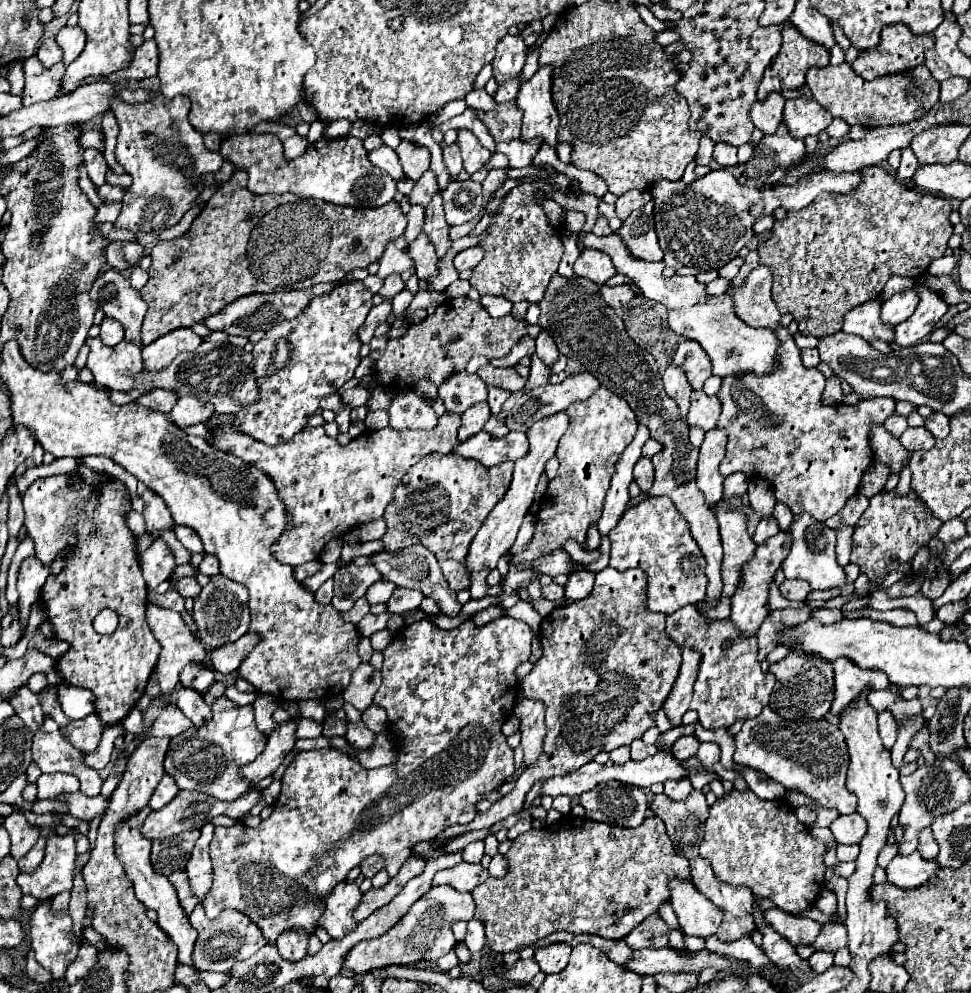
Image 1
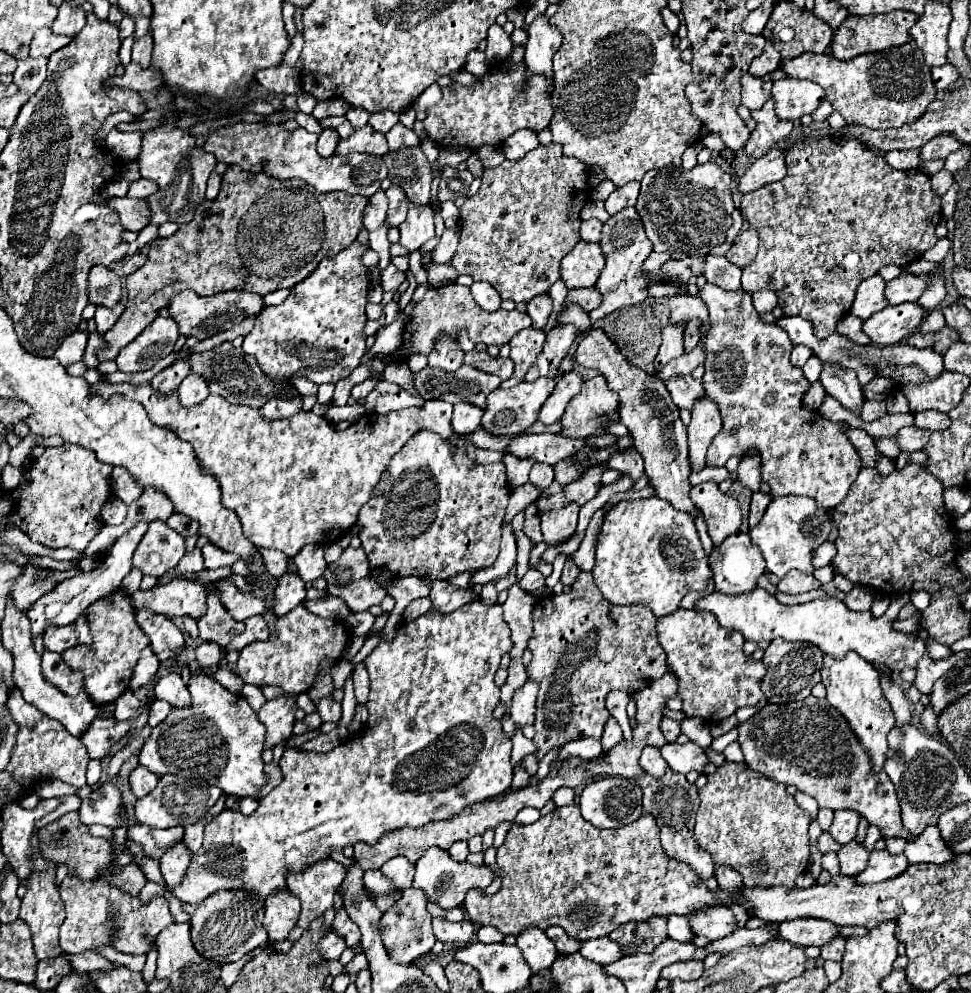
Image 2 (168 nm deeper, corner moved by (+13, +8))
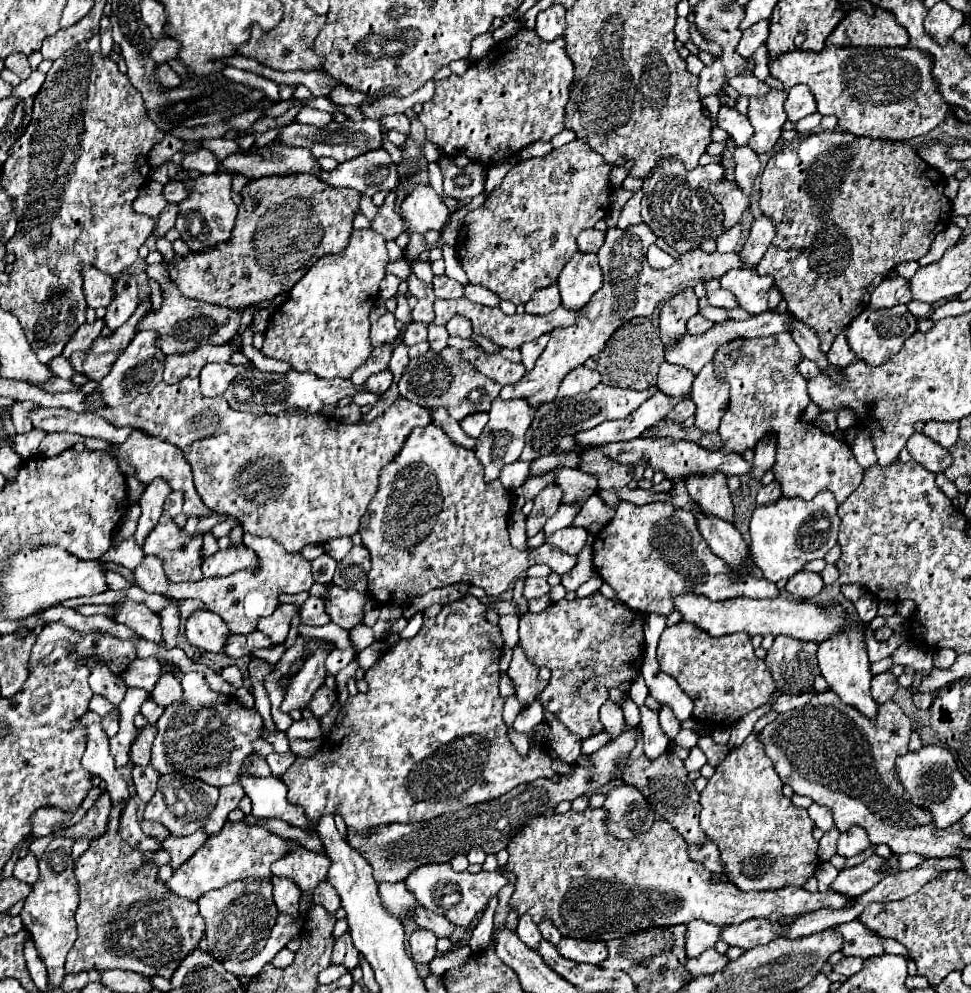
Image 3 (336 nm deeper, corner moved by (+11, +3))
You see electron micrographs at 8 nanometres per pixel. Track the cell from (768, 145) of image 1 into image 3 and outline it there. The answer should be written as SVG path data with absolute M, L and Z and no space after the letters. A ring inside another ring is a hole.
M771 89L763 97L753 97L749 101L749 119L753 123L753 137L749 139L749 147L755 153L767 153L781 137L781 127L787 121L783 103L787 99L787 91Z

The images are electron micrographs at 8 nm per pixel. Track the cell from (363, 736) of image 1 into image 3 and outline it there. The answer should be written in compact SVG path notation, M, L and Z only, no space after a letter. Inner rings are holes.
M321 685L321 687L317 689L317 693L311 697L311 701L307 703L307 709L309 709L315 717L323 717L323 715L331 709L333 701L335 701L333 691L331 691L329 687Z

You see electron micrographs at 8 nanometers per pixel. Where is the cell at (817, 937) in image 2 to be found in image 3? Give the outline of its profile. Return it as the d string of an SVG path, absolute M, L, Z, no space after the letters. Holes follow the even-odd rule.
M857 919L851 921L851 923L837 925L835 929L845 939L845 943L843 943L843 953L845 955L871 959L871 957L879 957L879 955L885 953L883 937L879 937L875 931L871 931L867 925L863 925Z

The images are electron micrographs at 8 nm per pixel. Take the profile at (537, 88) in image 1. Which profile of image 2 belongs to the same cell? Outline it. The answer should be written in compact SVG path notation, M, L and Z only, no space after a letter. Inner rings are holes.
M537 16L527 30L527 50L525 50L525 74L535 76L543 74L547 82L553 82L553 54L561 46L561 34L555 26L549 24L547 16Z

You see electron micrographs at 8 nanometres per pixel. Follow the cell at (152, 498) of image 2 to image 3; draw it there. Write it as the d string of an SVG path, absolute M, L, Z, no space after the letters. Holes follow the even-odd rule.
M173 491L173 493L167 497L165 513L169 513L171 519L183 529L183 525L187 523L187 515L183 513L183 491Z

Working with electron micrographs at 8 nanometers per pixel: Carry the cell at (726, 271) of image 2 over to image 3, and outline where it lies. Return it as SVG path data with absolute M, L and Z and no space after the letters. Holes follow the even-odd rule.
M731 269L719 281L723 289L729 289L737 297L739 305L749 315L759 315L769 309L767 299L769 299L769 289L775 283L773 277L759 275L753 269Z

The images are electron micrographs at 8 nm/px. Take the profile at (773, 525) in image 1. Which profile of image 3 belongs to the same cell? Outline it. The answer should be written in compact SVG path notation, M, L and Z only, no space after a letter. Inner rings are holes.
M771 481L769 485L763 485L761 487L761 491L757 495L757 505L759 503L773 503L779 497L781 497L781 485L775 483L775 481Z

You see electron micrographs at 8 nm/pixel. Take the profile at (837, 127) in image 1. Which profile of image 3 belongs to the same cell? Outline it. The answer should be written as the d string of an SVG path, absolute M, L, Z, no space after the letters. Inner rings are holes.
M813 113L813 115L805 117L805 119L801 119L801 121L795 125L795 131L797 131L797 133L807 133L807 131L815 129L815 127L819 125L819 121L821 121L821 115L819 115L819 113Z

